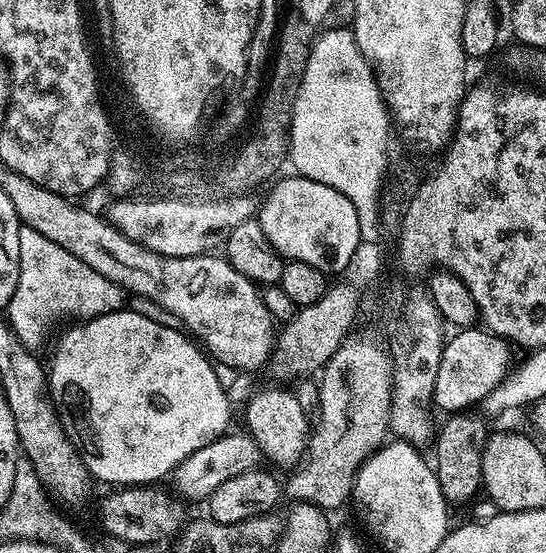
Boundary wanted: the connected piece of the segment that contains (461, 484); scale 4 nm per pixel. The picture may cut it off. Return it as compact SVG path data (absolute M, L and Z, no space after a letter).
M459 411L448 416L451 418L444 425L442 422L438 426L437 436L433 442L433 450L435 449L433 468L437 481L440 483L441 493L448 506L451 507L463 504L466 506L472 499L478 498L483 489L481 463L483 462L483 448L489 436L489 429L483 426L485 421L482 416L476 415L474 417L472 413L474 412Z

